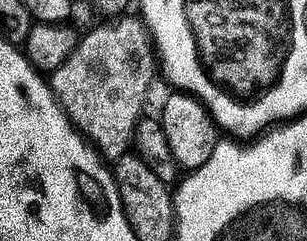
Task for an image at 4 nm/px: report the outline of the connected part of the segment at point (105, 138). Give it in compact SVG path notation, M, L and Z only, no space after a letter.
M123 16L109 24L102 24L106 26L96 27L91 34L83 33L76 52L72 52L72 56L68 56L68 60L64 60L64 64L49 79L50 88L57 96L62 111L70 117L70 123L110 164L131 153L139 123L147 113L146 97L150 94L154 74L156 78L156 51L150 31L141 17L130 17Z

